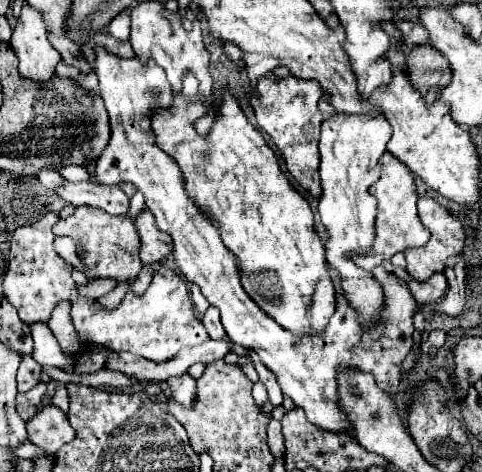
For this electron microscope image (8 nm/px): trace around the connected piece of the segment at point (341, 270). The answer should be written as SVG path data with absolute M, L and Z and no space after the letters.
M334 113L328 121L322 123L322 135L320 135L320 185L322 185L322 197L320 197L320 221L326 227L328 241L326 241L326 261L332 269L338 271L340 289L344 297L348 299L348 305L356 311L360 327L372 329L380 323L380 311L384 309L384 291L380 281L374 279L370 271L362 271L356 267L352 257L348 253L366 255L374 245L374 223L376 223L376 197L368 191L380 177L380 157L386 151L386 143L392 135L392 127L384 117L370 117L370 115L346 115L346 113Z

